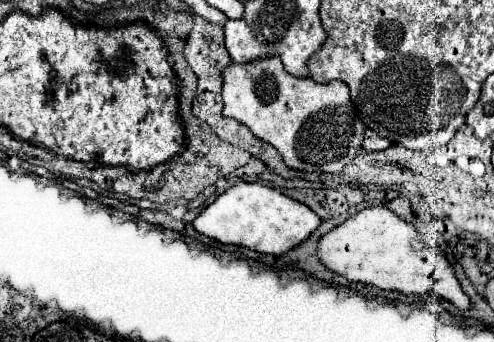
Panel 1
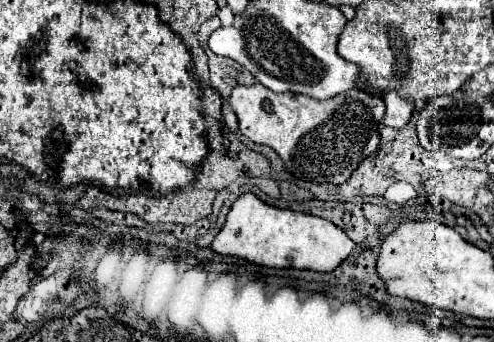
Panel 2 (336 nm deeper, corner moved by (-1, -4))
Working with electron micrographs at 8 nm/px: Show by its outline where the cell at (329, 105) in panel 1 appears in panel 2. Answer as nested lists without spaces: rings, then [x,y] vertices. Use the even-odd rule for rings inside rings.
[[[255,83],[251,87],[235,87],[229,105],[245,137],[271,147],[297,179],[315,183],[345,183],[357,165],[379,149],[379,127],[385,119],[383,99],[359,89],[315,101],[307,95],[273,93]]]

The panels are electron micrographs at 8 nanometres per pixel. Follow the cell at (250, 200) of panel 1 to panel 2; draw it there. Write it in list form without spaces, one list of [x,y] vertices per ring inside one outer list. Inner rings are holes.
[[[243,193],[229,209],[225,225],[211,247],[223,255],[237,255],[265,267],[293,267],[333,271],[355,247],[343,229],[309,213],[279,209],[263,203],[255,193]]]

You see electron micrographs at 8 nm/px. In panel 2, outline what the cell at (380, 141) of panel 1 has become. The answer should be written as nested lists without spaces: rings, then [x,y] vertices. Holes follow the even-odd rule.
[[[395,91],[385,93],[383,101],[385,101],[385,107],[387,107],[387,111],[385,111],[385,119],[383,119],[383,125],[393,127],[393,129],[403,129],[403,127],[409,123],[409,119],[411,119],[413,103],[401,99]]]

